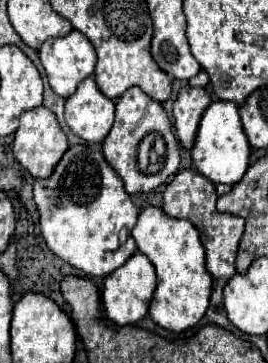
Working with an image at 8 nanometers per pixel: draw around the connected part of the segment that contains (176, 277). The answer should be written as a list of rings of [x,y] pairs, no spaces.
[[[144,207],[132,237],[138,251],[144,253],[156,267],[158,285],[150,303],[150,317],[168,331],[182,333],[194,327],[206,313],[212,295],[212,275],[206,269],[206,253],[198,229],[186,219],[172,219],[158,207]]]

